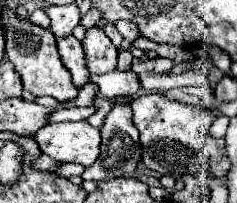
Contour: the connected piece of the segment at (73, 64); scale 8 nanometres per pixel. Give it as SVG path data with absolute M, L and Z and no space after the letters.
M58 38L58 52L62 56L64 66L70 70L72 74L72 82L76 88L82 88L84 84L90 82L90 72L86 68L86 60L84 60L84 50L82 44L74 38Z

